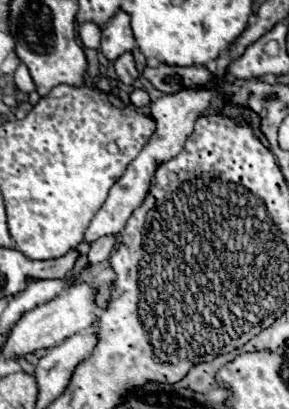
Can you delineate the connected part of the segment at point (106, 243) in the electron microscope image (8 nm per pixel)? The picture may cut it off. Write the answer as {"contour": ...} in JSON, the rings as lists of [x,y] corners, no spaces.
{"contour":[[[100,237],[100,241],[96,241],[96,245],[90,245],[88,263],[96,265],[96,263],[106,261],[110,257],[114,245],[116,245],[116,237]]]}

